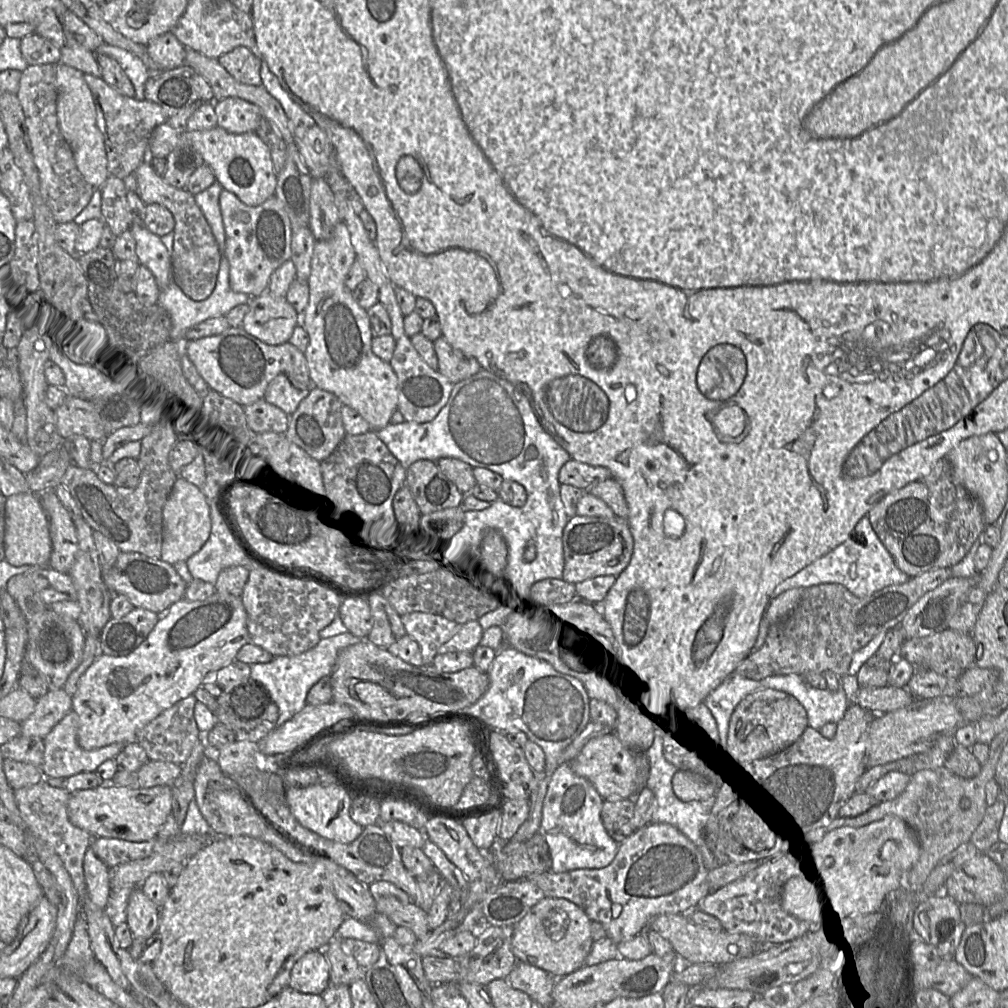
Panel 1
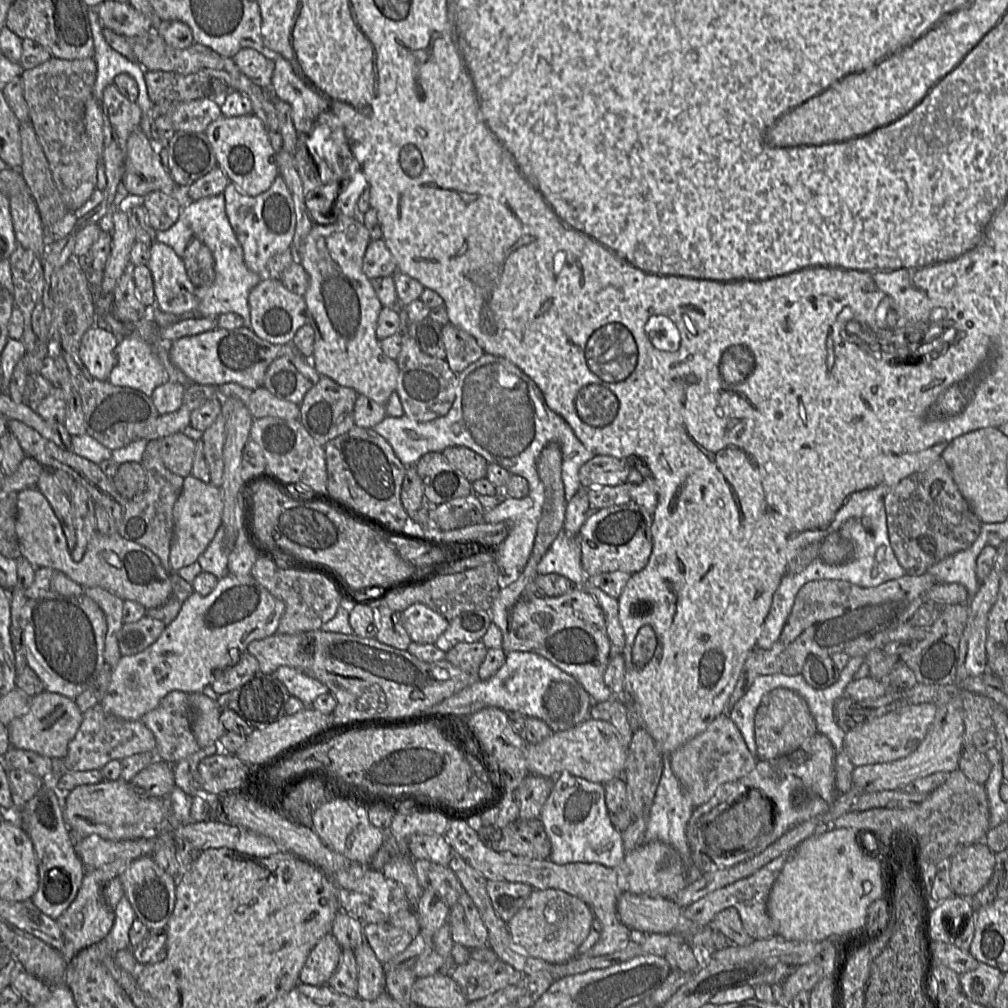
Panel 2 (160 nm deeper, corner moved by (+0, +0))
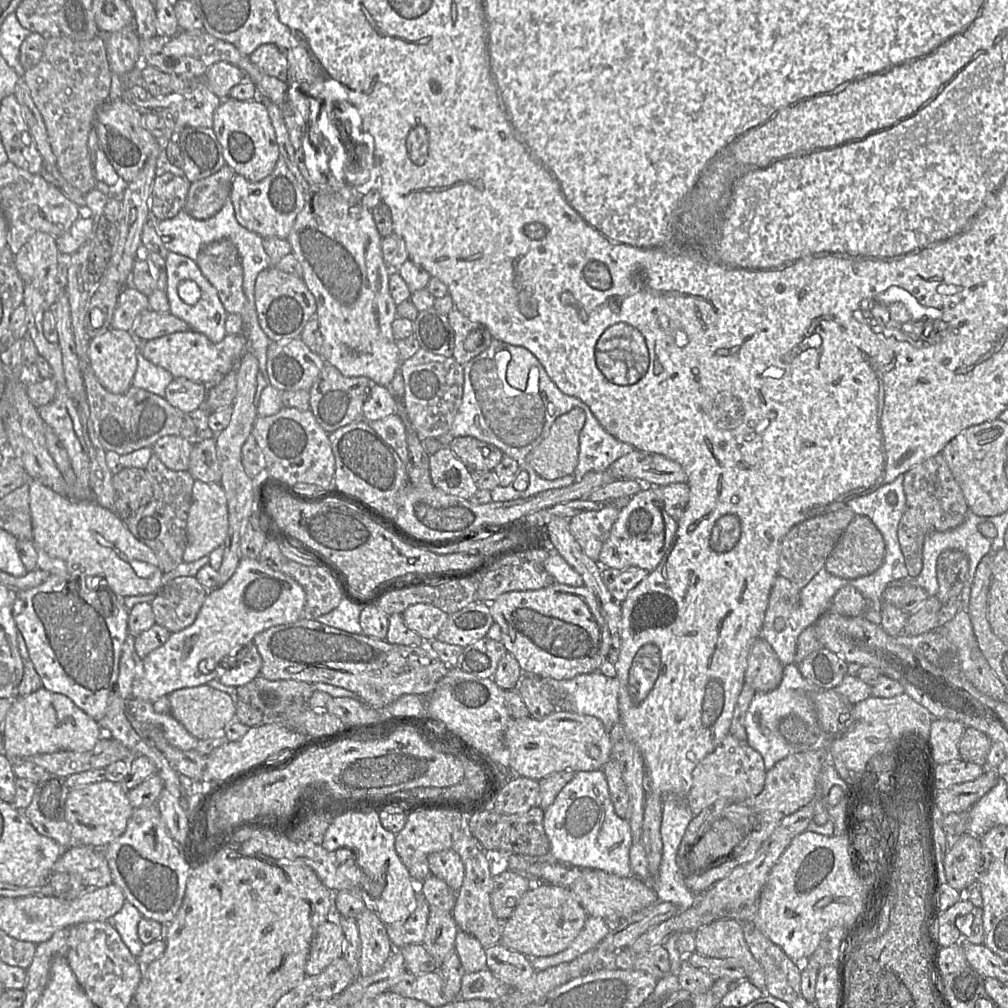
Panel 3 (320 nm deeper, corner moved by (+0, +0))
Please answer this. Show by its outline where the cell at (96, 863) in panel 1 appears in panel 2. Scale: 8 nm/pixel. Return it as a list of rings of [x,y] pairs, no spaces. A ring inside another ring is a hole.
[[[86,871],[76,898],[57,919],[63,936],[63,947],[59,952],[67,962],[72,961],[83,949],[108,939],[115,914],[114,909],[103,900],[104,884],[96,879],[92,872]]]

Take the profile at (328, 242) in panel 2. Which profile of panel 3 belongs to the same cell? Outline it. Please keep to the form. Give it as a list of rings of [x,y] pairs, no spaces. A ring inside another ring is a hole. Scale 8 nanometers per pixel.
[[[310,188],[305,205],[298,213],[287,239],[292,248],[291,253],[302,266],[302,279],[316,301],[315,317],[322,336],[321,357],[346,377],[364,376],[374,384],[389,388],[401,364],[397,340],[392,332],[392,322],[397,313],[389,291],[391,270],[383,260],[382,236],[376,227],[372,211],[361,203],[343,200],[331,190]]]

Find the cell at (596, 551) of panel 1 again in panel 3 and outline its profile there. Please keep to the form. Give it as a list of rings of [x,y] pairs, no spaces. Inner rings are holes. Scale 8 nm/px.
[[[643,485],[643,489],[619,510],[618,518],[599,554],[598,564],[601,567],[613,569],[639,567],[651,572],[659,565],[678,528],[677,521],[664,509],[660,487]]]

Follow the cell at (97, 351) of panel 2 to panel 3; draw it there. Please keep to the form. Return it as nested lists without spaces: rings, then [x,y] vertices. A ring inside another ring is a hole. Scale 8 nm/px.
[[[114,328],[90,339],[90,367],[109,392],[123,394],[132,386],[139,342],[131,331]]]

